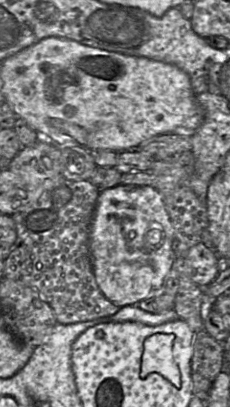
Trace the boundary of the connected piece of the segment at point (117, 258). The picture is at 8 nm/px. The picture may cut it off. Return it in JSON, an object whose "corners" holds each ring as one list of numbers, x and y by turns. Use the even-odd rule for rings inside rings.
{"corners":[[117,185,100,192,89,230,89,254,104,296,122,307,160,291,175,265,174,239,164,198,155,188]]}

